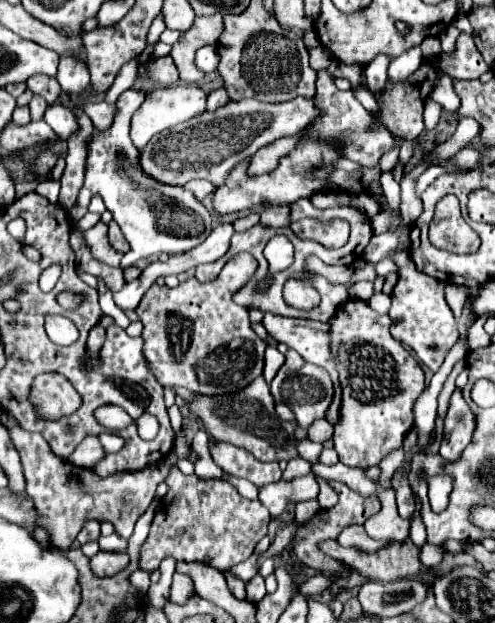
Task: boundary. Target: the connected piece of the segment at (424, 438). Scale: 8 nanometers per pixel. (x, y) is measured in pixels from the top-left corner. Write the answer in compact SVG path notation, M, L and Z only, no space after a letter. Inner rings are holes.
M456 344L448 352L442 368L432 376L430 384L424 388L422 396L414 402L414 428L418 432L418 442L416 442L416 448L414 448L416 452L424 450L430 444L432 432L434 432L434 422L436 422L436 410L438 410L438 400L436 398L438 398L450 370L452 370L452 366L464 356L466 356L464 344Z

